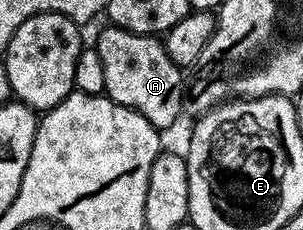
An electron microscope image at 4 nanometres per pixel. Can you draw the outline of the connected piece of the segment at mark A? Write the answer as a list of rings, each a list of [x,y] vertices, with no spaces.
[[[110,24],[104,25],[104,30],[100,32],[99,39],[93,42],[93,48],[97,52],[97,56],[101,56],[101,68],[105,71],[105,94],[106,97],[112,98],[117,104],[121,104],[130,110],[136,110],[141,116],[145,116],[145,120],[149,120],[149,124],[153,124],[155,129],[163,132],[166,131],[166,126],[171,126],[179,118],[179,113],[182,115],[185,110],[185,74],[175,61],[169,56],[166,45],[154,34],[138,34],[137,32],[129,32],[123,30],[120,26]]]

